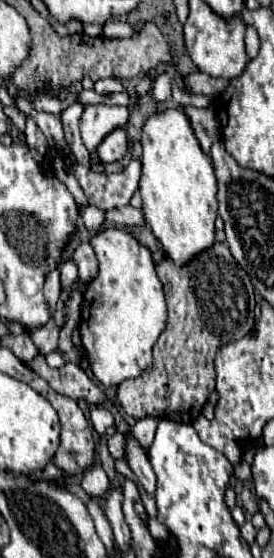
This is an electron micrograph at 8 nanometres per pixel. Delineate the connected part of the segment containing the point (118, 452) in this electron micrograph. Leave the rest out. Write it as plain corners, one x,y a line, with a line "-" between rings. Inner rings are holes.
116,432
108,436
108,448
110,448
112,458
124,458
124,434

